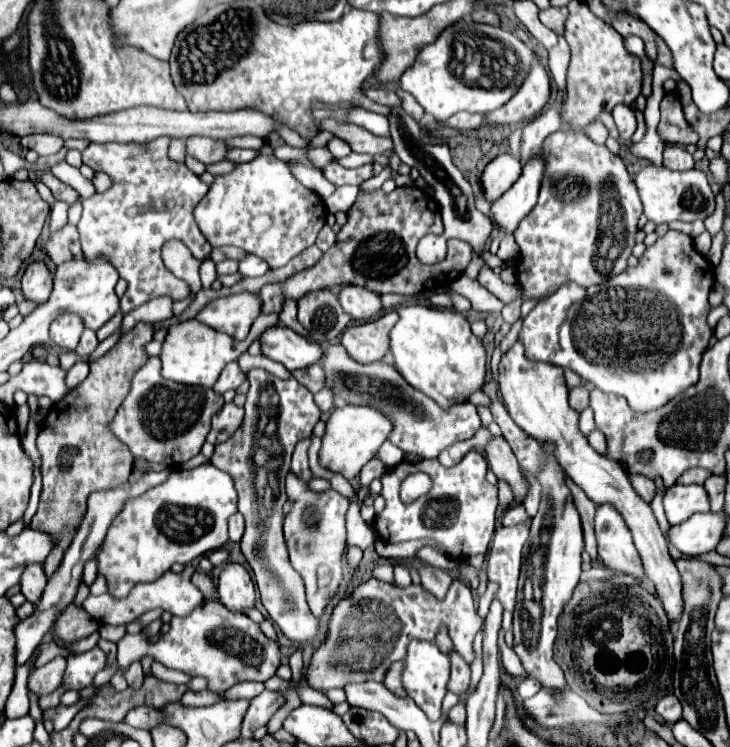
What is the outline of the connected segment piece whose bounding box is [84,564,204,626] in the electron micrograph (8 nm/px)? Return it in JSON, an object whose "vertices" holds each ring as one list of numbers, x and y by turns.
{"vertices":[[188,564,184,568,184,572,180,574,174,574,174,572,166,572,162,578,158,578,156,582,152,584,138,584,128,598,124,600,116,600,108,594,104,596,88,596,86,602,84,602,84,610,90,614,90,616,100,616,100,622,102,624,128,624,128,622,134,622,136,618,140,618,144,612,152,610,152,608,162,608,164,612,170,612,174,616,188,616,200,602,204,602,200,590,190,582,190,576,196,568,192,564]]}

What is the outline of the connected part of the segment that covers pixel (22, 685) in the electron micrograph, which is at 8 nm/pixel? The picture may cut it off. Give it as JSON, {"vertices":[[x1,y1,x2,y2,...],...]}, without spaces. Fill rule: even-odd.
{"vertices":[[40,648,34,650,34,654,30,656,30,660,26,664,22,664,22,666,16,668,14,688,12,688,12,692,10,692,10,696,8,696,5,704,5,716,9,719,19,718,29,713,30,701,26,680,28,680,28,674,30,674,30,670,32,670,38,654,40,654]]}

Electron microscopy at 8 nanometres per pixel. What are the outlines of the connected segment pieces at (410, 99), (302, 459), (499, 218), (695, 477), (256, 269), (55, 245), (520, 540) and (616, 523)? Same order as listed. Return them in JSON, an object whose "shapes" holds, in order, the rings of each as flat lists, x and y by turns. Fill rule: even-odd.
{"shapes":[[[396,90,396,94,402,100,402,108,411,115,418,123,424,116,424,109,419,105,415,98,404,90]],[[300,440,292,454,292,472,304,482,308,482,312,478,312,472,308,468,308,456,306,456,308,446,310,446,310,440]],[[542,154,534,160,530,160,518,182,502,196,498,198,490,208,490,220,492,224,506,234,512,234,518,224,530,214,530,210,536,206,540,182,544,172,544,158]],[[690,468,688,472,684,472,678,478,678,484,704,484,704,480,710,476,712,472,706,468]],[[246,256,244,260,240,260,240,272,248,278,264,276,266,270,268,270,268,264,258,256]],[[66,224,60,232,56,232,48,240,46,252,54,264,64,264,64,262,70,262,72,258,82,258,82,248,80,248,76,226]],[[530,524,504,526,496,532,488,554,488,580,498,584,496,598,504,610,516,606,516,584,522,564,522,546,528,540]],[[608,504,596,508,596,540,598,540,598,558,602,564,614,572,624,572,644,582,646,574,640,562,640,556,634,548,632,534,624,524,622,516]]]}

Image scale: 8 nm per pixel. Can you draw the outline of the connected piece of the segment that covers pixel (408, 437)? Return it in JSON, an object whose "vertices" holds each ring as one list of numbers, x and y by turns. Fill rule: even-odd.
{"vertices":[[322,344,324,350,324,374,326,374,326,386,332,390,334,400,354,404,354,406,372,406,380,410,380,414,388,416,392,422,392,434,388,434,388,440,398,446,406,454,418,454,422,458,438,458,438,454,452,446,454,442,468,440,476,434,480,428,480,416,474,404,464,402,452,406,452,410,444,412,432,398,426,394,414,390,404,382,400,372,386,364,360,364,352,360,342,344]]}

